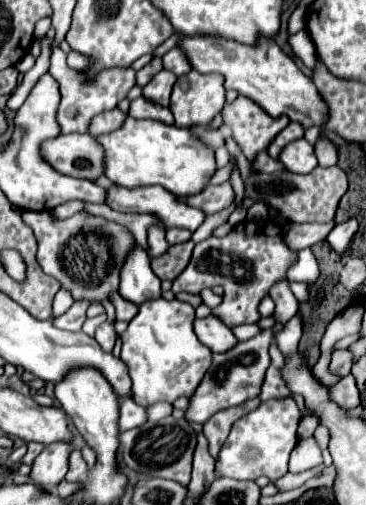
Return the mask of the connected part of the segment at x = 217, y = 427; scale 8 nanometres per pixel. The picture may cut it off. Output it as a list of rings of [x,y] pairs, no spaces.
[[[258,398],[246,400],[244,404],[238,404],[238,406],[232,406],[232,408],[226,408],[226,410],[222,410],[222,412],[214,414],[214,416],[204,424],[204,436],[206,436],[208,442],[210,442],[210,454],[212,454],[214,458],[216,458],[216,454],[218,454],[220,446],[224,444],[226,436],[230,434],[232,424],[234,424],[240,416],[252,412],[258,404],[260,404]]]

